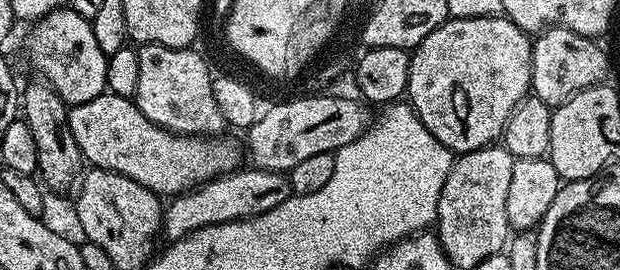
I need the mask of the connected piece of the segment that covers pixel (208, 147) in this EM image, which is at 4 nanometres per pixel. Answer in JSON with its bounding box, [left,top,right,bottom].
[68,92,242,199]

